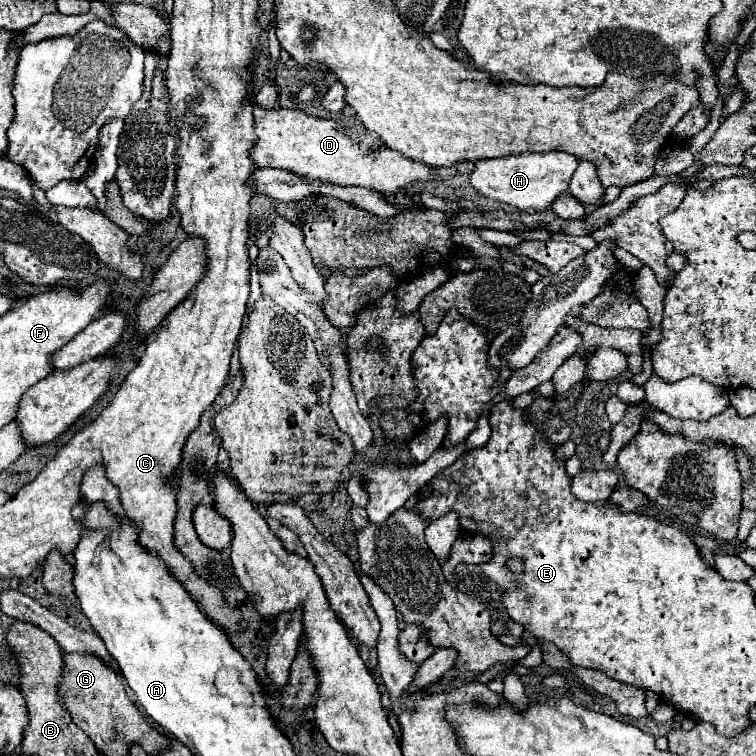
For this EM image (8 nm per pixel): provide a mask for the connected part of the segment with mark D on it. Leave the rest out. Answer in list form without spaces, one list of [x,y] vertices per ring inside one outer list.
[[[255,93],[247,97],[253,109],[255,135],[257,141],[251,147],[251,161],[255,167],[277,167],[291,171],[307,181],[323,181],[331,185],[361,185],[371,187],[385,195],[395,195],[409,183],[417,181],[439,181],[439,175],[433,167],[411,161],[389,147],[365,149],[359,141],[351,139],[349,131],[343,129],[337,121],[327,121],[311,117],[299,109],[273,107],[265,109],[255,101]]]

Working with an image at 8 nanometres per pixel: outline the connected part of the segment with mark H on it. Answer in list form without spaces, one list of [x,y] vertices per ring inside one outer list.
[[[565,151],[521,153],[497,159],[481,159],[471,173],[471,185],[493,201],[501,201],[519,211],[549,211],[553,201],[569,187],[569,179],[577,169],[577,157]]]

